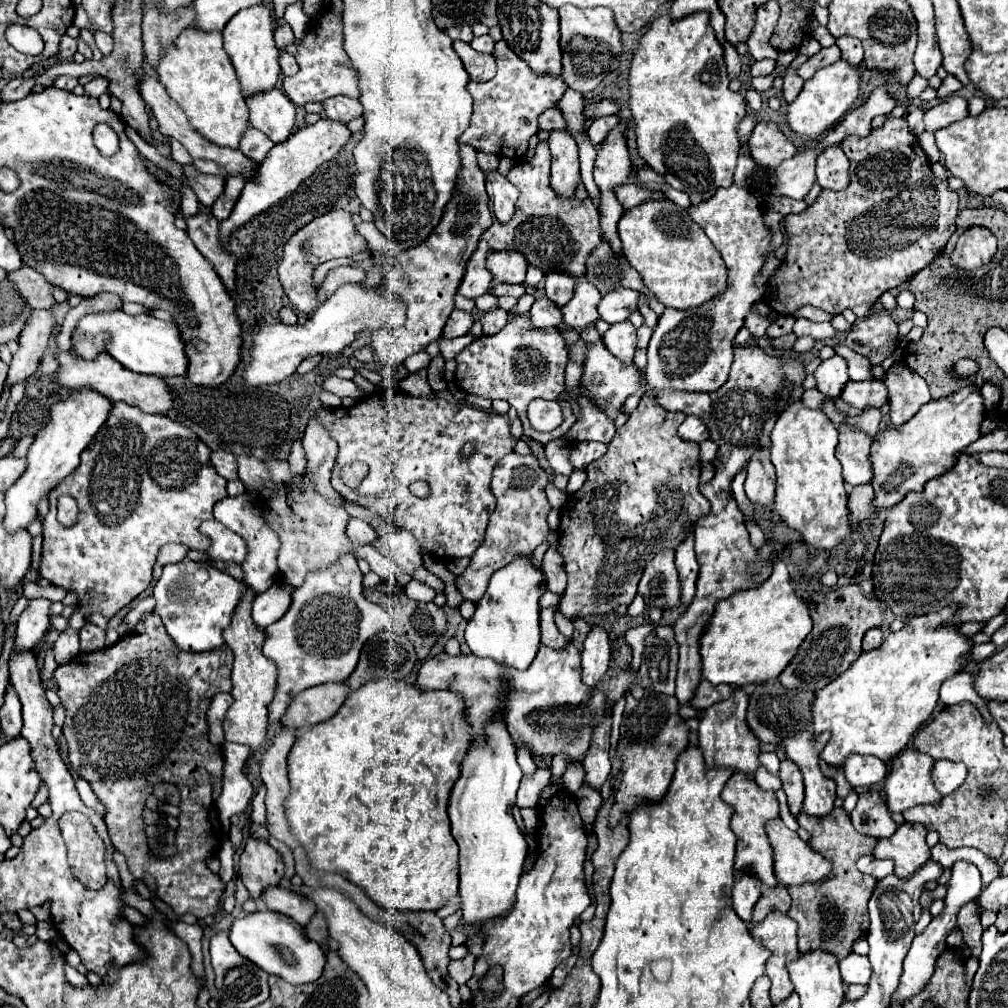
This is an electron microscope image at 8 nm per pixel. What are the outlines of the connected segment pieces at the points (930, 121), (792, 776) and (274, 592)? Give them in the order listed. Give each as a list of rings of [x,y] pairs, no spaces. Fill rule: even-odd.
[[[951,96],[951,100],[945,100],[925,112],[925,130],[935,132],[941,130],[953,122],[963,120],[969,114],[967,110],[967,100],[961,96]]]
[[[777,750],[775,754],[777,754],[779,762],[781,762],[779,776],[781,776],[781,782],[783,782],[783,790],[785,790],[785,794],[787,794],[787,802],[789,802],[791,814],[797,816],[797,814],[801,812],[803,796],[805,796],[803,776],[801,776],[797,764],[793,764],[791,760],[787,760],[787,756],[783,750]]]
[[[277,582],[269,590],[261,592],[253,600],[253,620],[257,626],[267,628],[275,620],[283,618],[287,608],[291,606],[293,586],[289,582]]]

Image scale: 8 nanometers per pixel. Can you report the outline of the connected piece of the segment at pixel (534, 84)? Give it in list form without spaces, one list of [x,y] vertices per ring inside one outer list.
[[[503,40],[495,44],[497,74],[487,82],[469,82],[467,90],[473,96],[473,116],[469,128],[459,136],[459,142],[473,146],[479,152],[497,154],[505,158],[519,160],[529,150],[529,138],[539,132],[537,118],[547,108],[553,108],[567,86],[563,80],[533,72],[525,60],[521,60]]]

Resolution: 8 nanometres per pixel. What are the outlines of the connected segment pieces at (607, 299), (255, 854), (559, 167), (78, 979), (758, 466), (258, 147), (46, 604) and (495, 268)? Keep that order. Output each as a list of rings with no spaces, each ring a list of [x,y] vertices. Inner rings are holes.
[[[619,288],[619,290],[603,296],[599,302],[599,316],[609,324],[623,322],[629,318],[629,312],[633,314],[637,310],[639,310],[639,292],[637,290]]]
[[[247,838],[241,854],[239,876],[253,900],[261,898],[261,892],[269,886],[277,886],[285,874],[285,864],[279,852],[265,840]]]
[[[551,132],[551,188],[563,200],[573,198],[581,182],[577,144],[569,132]]]
[[[65,962],[65,976],[73,986],[87,986],[87,978],[83,974],[79,974],[73,966],[69,966],[69,962]]]
[[[769,448],[755,450],[747,464],[745,494],[757,506],[773,506],[775,500],[775,466],[769,460]]]
[[[247,128],[239,144],[239,150],[255,162],[263,162],[269,148],[273,148],[273,144],[267,140],[267,136],[263,136],[263,132],[255,132],[253,128]]]
[[[47,598],[29,600],[27,608],[23,610],[23,614],[19,616],[19,622],[17,622],[15,648],[31,650],[35,646],[35,642],[41,640],[41,636],[49,628],[49,608],[51,608],[51,600],[47,600]]]
[[[503,250],[503,252],[491,252],[487,258],[487,268],[491,274],[509,284],[523,284],[527,274],[527,260],[517,250]]]

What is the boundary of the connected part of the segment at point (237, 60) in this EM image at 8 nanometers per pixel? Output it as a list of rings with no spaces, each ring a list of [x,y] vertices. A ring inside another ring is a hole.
[[[257,4],[257,6],[251,6],[251,8],[235,14],[227,22],[227,26],[223,28],[225,52],[229,54],[235,70],[237,70],[237,76],[241,80],[243,98],[247,98],[247,96],[251,98],[255,94],[273,90],[275,84],[277,84],[277,78],[279,78],[281,70],[279,70],[279,64],[277,64],[279,50],[277,50],[275,40],[273,40],[273,26],[275,26],[275,18],[273,18],[271,8],[267,8],[263,4]]]

